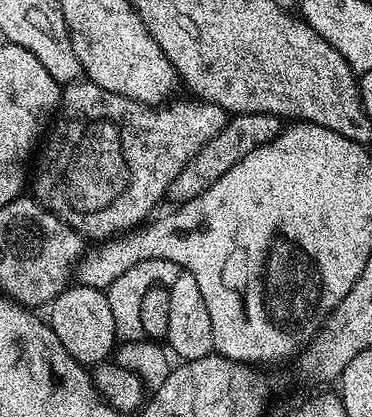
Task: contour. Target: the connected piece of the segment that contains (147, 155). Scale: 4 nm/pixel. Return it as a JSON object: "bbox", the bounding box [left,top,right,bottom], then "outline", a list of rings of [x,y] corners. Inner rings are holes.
{"bbox":[33,78,229,242],"outline":[[[80,78],[75,83],[66,85],[61,92],[57,115],[46,133],[46,136],[48,135],[47,145],[43,148],[43,157],[39,160],[39,169],[36,172],[34,169],[33,172],[34,199],[40,201],[43,207],[48,208],[53,214],[57,214],[57,218],[61,218],[61,222],[65,222],[73,230],[77,230],[88,241],[95,240],[91,242],[102,242],[142,225],[156,211],[154,208],[158,206],[159,199],[162,201],[166,197],[171,188],[171,183],[177,178],[177,174],[181,174],[181,170],[185,170],[185,162],[189,162],[189,158],[193,158],[193,154],[197,154],[197,150],[201,150],[201,146],[205,146],[205,142],[209,142],[209,138],[217,135],[229,119],[229,114],[221,106],[210,104],[198,98],[179,99],[172,99],[162,106],[144,106],[127,96],[113,94],[109,90],[91,83],[86,78]]]}

